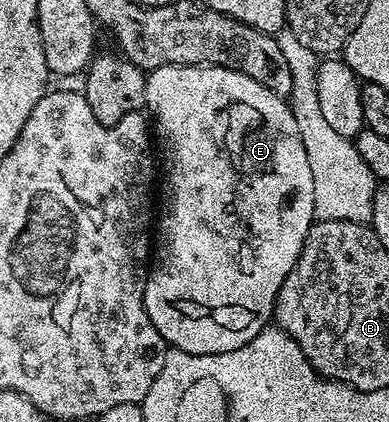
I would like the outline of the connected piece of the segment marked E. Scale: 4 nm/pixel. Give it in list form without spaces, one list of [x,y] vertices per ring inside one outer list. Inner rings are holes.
[[[163,66],[162,68],[151,71],[151,73],[147,75],[147,79],[146,110],[154,119],[154,134],[158,139],[159,153],[160,150],[164,153],[162,174],[163,177],[164,174],[168,177],[168,203],[164,206],[164,215],[162,215],[161,218],[159,215],[158,218],[160,247],[158,247],[157,250],[155,247],[154,257],[150,262],[148,277],[144,280],[144,307],[146,308],[146,316],[150,316],[150,324],[154,324],[154,328],[158,328],[158,332],[164,337],[169,347],[181,350],[182,352],[190,352],[191,354],[221,354],[222,352],[234,352],[234,348],[242,348],[247,342],[254,340],[254,336],[258,336],[258,332],[273,321],[278,292],[282,288],[286,276],[290,276],[290,272],[302,252],[302,244],[306,240],[306,232],[310,232],[310,228],[316,218],[316,213],[314,212],[314,176],[310,176],[310,160],[306,160],[304,149],[302,148],[302,140],[295,136],[290,136],[289,119],[287,117],[284,117],[285,119],[280,118],[281,103],[278,101],[276,94],[270,92],[270,88],[262,88],[262,84],[258,84],[258,80],[250,80],[250,76],[246,76],[242,72],[234,72],[230,68],[222,68],[221,66]]]

